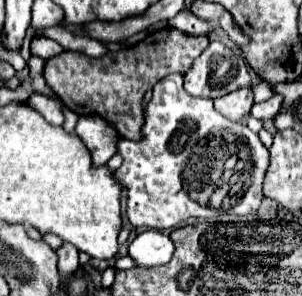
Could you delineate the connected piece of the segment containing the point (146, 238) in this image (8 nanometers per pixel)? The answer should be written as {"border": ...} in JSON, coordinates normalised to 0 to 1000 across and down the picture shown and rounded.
{"border":[[[477,780],[424,834],[424,861],[450,902],[530,902],[570,875],[576,821],[556,787],[536,780]]]}

